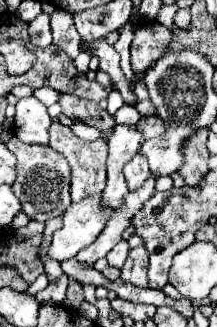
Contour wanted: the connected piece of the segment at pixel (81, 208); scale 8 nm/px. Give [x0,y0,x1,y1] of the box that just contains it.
[39,194,107,262]

